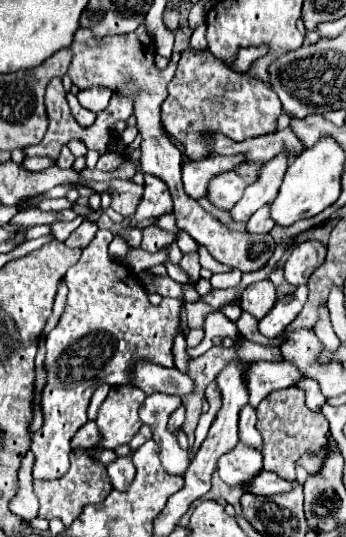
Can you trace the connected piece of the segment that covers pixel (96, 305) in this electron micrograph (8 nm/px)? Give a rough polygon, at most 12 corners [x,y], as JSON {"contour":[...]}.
{"contour":[[98,230],[46,336],[34,480],[70,468],[100,384],[174,366],[182,300],[152,306]]}

